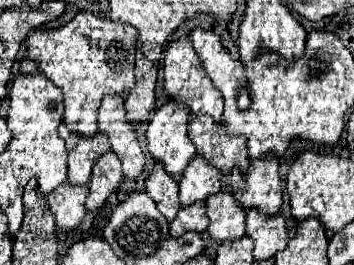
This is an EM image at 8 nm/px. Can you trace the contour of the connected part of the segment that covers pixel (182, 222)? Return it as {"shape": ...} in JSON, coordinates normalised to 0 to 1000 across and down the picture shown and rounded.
{"shape":[[[559,758],[559,774],[531,774],[525,789],[503,796],[503,819],[480,842],[480,887],[486,894],[514,894],[531,872],[559,872],[571,879],[588,849],[582,819],[582,766]]]}

